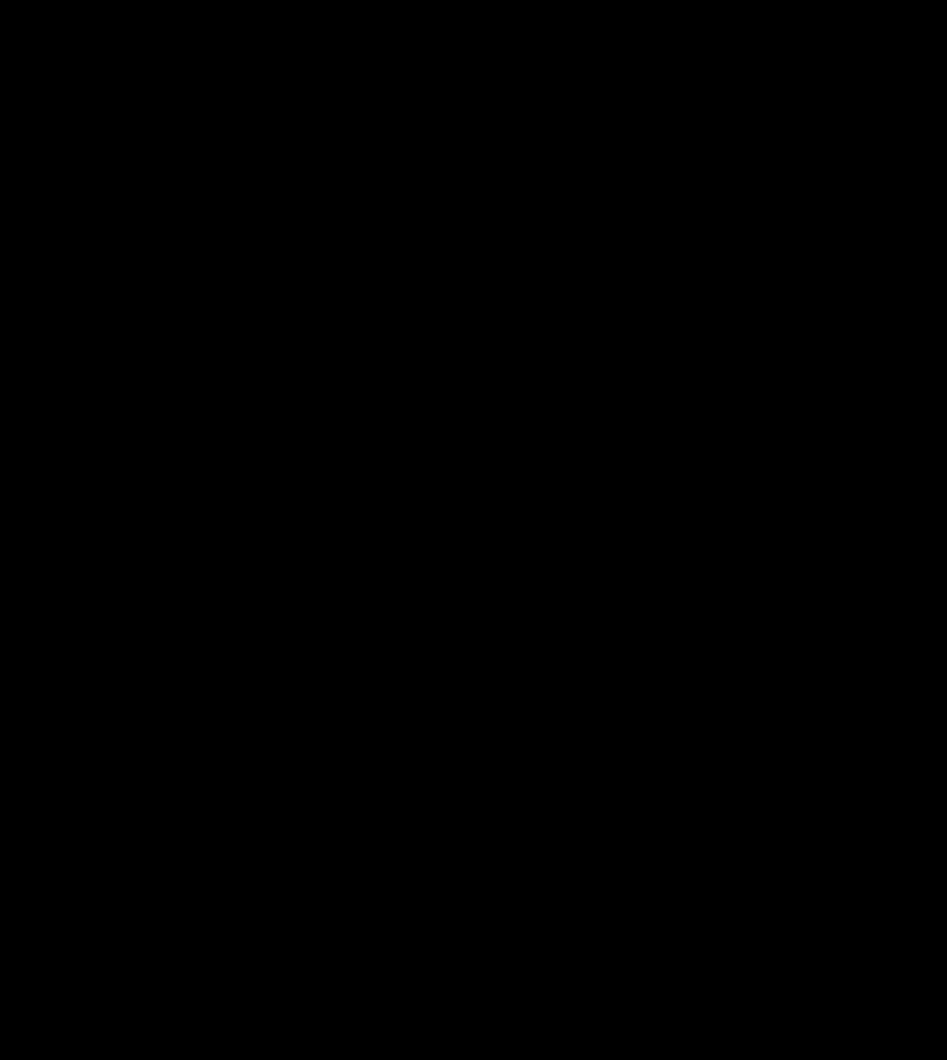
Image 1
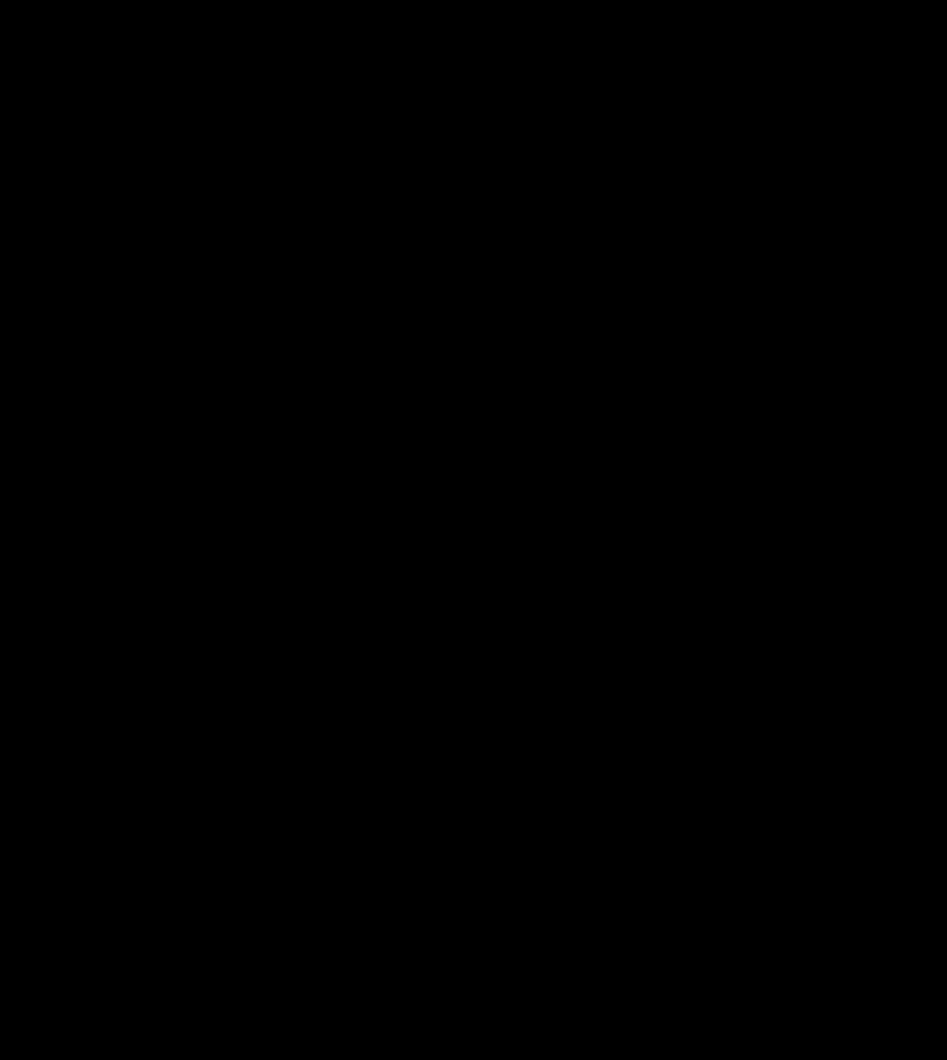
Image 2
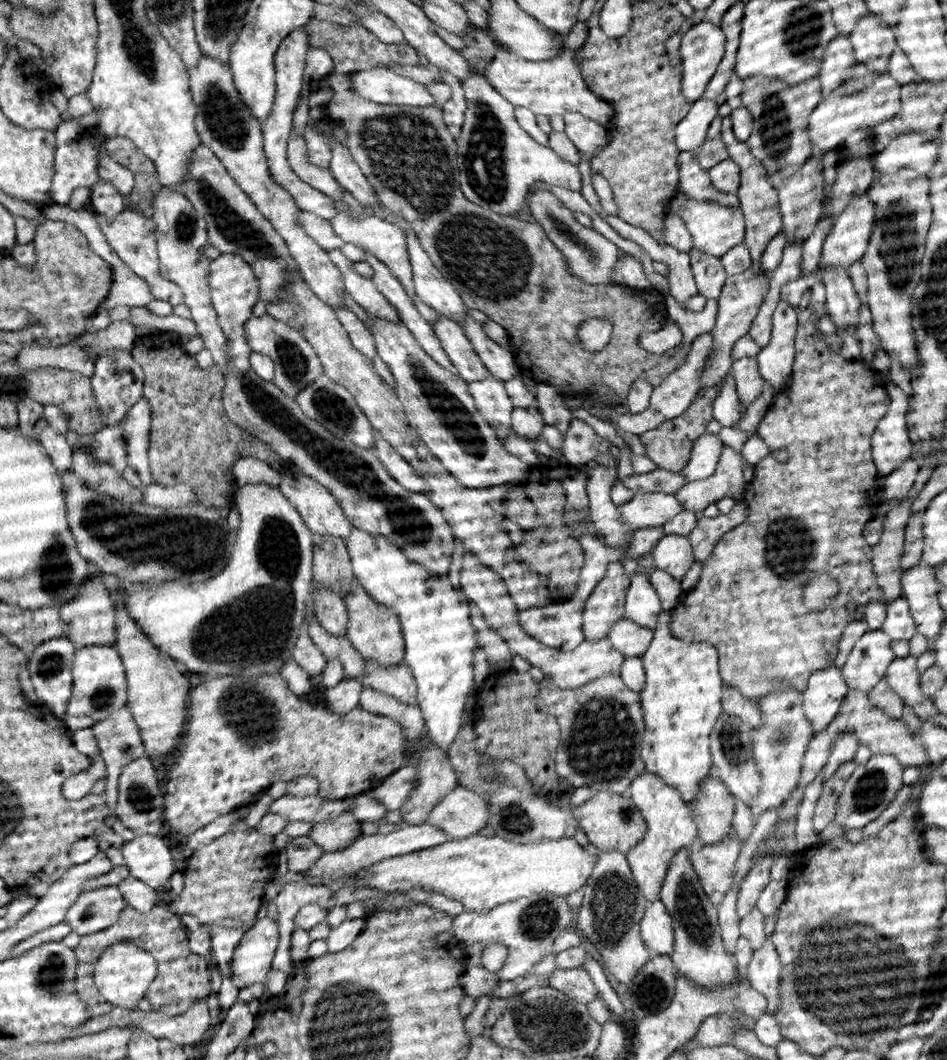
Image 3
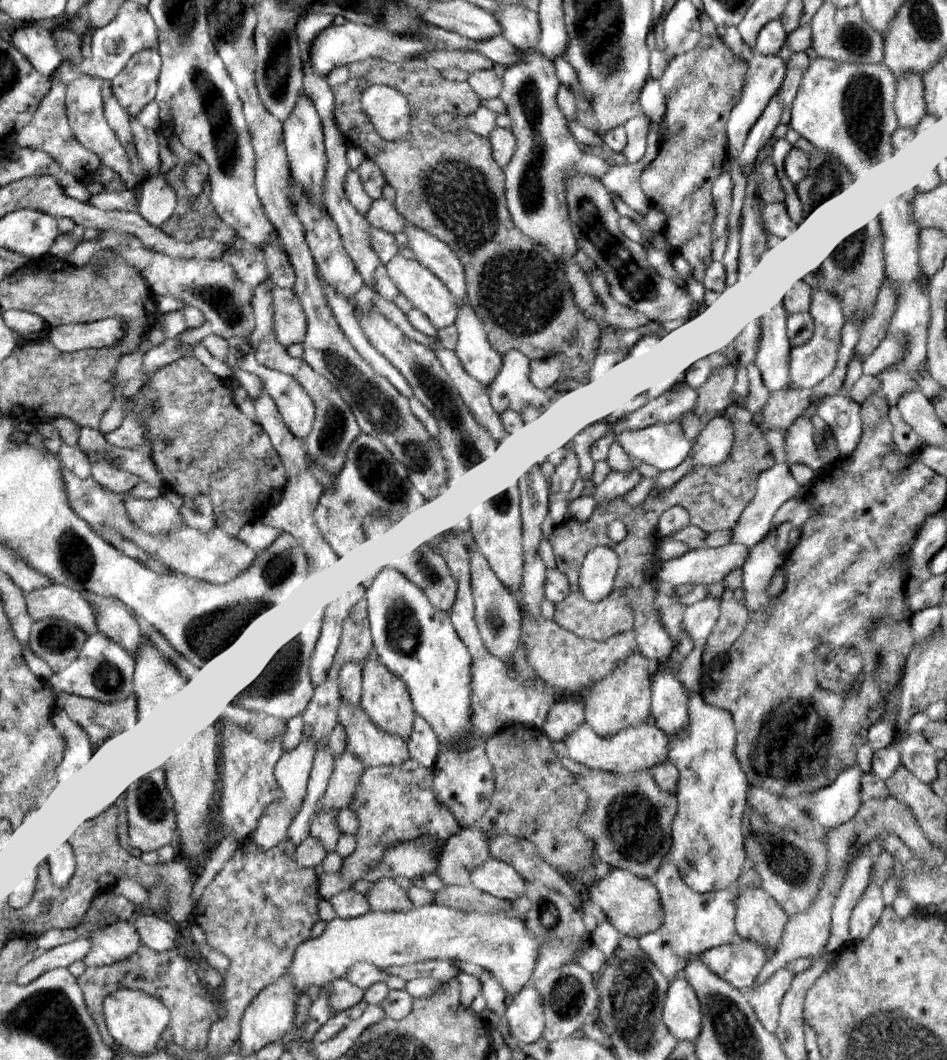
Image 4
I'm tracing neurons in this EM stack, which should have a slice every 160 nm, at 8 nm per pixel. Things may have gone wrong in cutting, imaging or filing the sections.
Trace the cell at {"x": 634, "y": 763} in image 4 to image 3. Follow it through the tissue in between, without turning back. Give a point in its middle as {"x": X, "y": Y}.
{"x": 570, "y": 670}

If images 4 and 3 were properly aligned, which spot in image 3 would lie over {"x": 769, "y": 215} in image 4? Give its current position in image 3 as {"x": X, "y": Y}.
{"x": 732, "y": 183}

